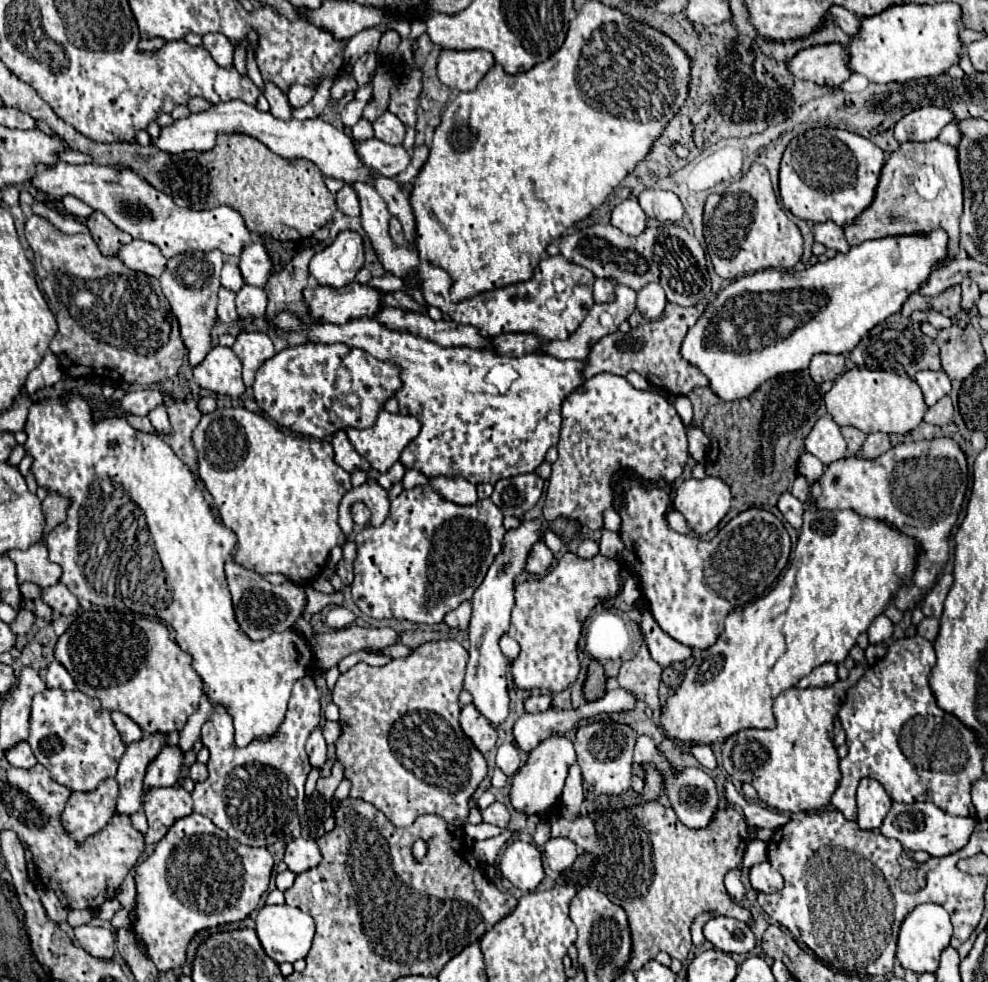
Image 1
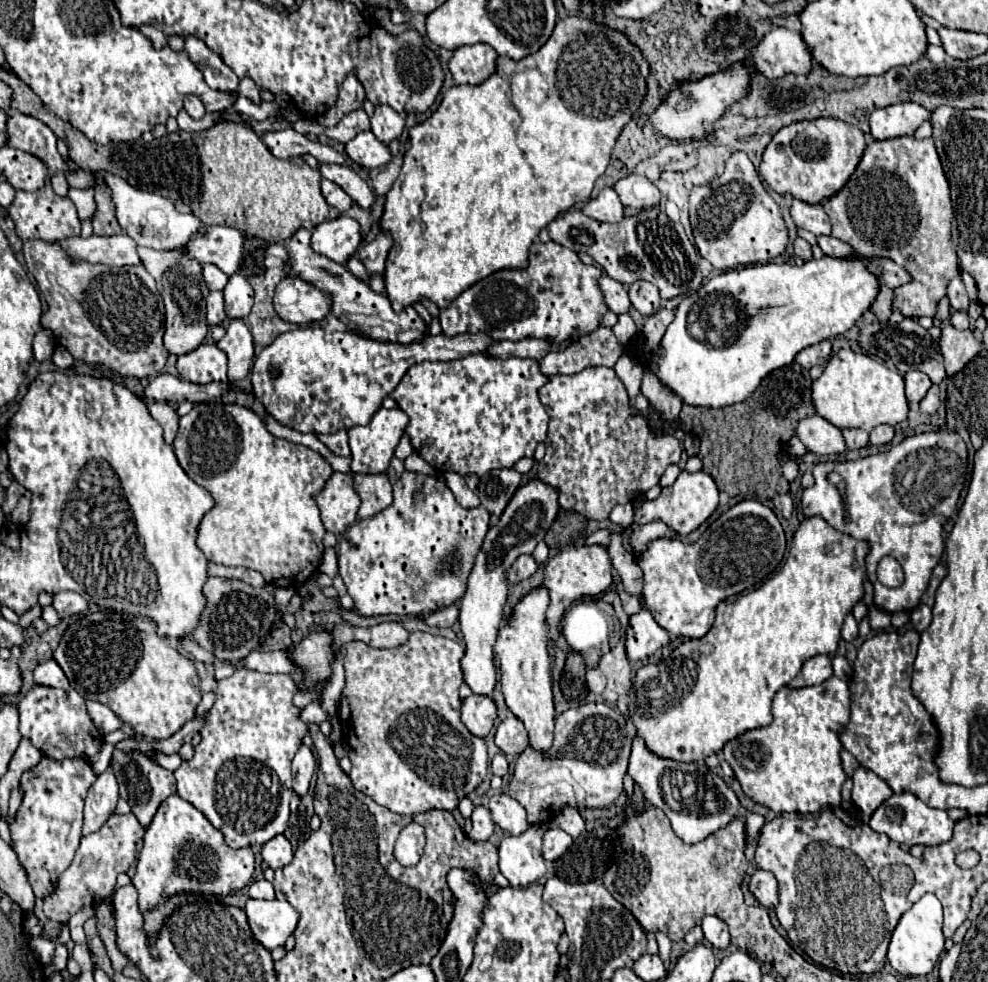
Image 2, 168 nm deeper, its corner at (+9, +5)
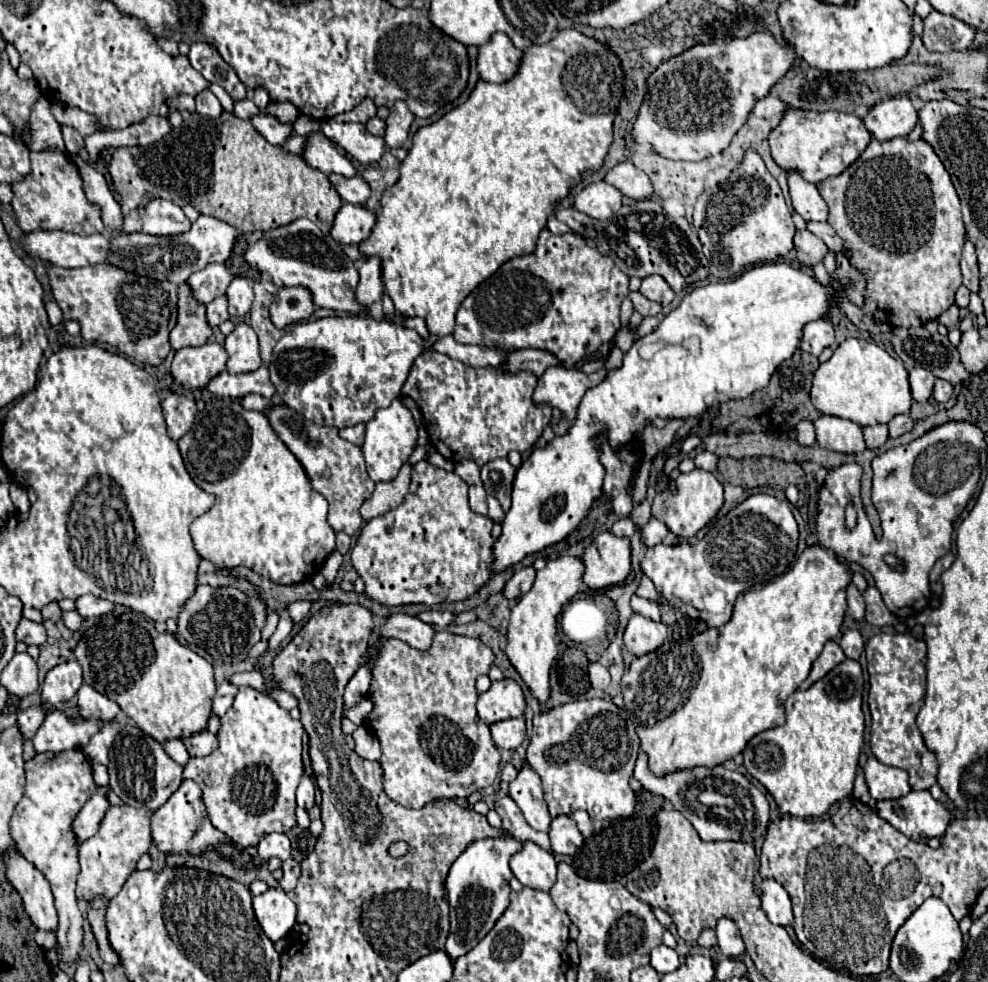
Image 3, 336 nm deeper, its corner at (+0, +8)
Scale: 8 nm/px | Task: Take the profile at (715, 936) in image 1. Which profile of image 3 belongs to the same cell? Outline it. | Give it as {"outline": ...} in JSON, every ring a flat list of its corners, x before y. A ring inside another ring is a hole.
{"outline":[[720,918,716,924,716,936,718,936,718,946,724,956,728,958,738,958,744,952,744,942,738,932,738,926,730,918]]}

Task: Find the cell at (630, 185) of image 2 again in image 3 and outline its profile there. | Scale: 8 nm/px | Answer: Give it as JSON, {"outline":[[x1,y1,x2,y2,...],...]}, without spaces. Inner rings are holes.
{"outline":[[632,162,616,164,604,180,614,188,618,188,624,196,634,200,646,200,654,196,654,186,650,184,650,178]]}

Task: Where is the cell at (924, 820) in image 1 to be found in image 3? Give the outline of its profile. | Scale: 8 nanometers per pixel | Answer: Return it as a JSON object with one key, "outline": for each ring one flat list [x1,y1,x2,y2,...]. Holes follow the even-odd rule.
{"outline":[[912,790,898,800,882,800,876,810,882,820,910,840,940,838,952,822,952,812,942,802,936,802,928,790]]}

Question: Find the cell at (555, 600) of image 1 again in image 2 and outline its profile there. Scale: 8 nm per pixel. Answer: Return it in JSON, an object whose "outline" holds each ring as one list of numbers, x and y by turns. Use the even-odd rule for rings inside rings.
{"outline":[[583,545,583,547,573,547,573,549,563,549,557,553,553,559,547,561,545,565,545,579,543,585,549,587,551,595,551,605,547,609,547,623,549,623,549,639,555,641,559,631,557,625,561,621,563,611,583,595,601,595,613,581,613,565,607,555,607,549,603,545]]}

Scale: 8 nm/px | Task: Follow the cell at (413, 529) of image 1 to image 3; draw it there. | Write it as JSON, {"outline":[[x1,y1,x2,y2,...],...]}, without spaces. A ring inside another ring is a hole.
{"outline":[[426,460,418,462,412,468,412,482,404,502,378,516,368,520,360,538,352,548,352,566,366,584,366,596,382,606,406,606,406,604,440,604,466,600,478,592,488,580,488,564,494,546,492,538,494,522,488,516,476,514,468,506,468,484,454,472,446,472,428,464]]}

